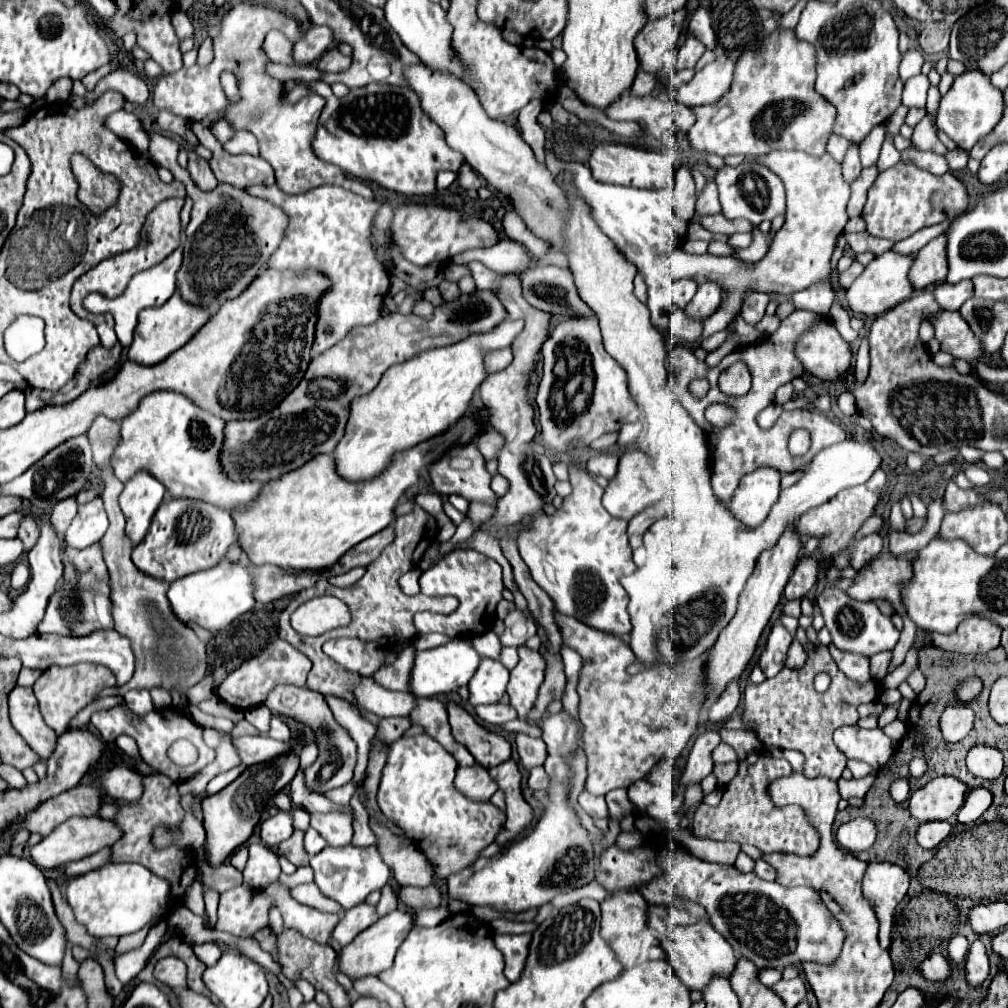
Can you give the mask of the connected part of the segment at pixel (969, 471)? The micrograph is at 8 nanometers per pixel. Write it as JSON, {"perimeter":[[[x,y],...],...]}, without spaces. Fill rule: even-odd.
{"perimeter":[[[969,465],[965,470],[965,474],[974,485],[983,486],[990,481],[987,470],[981,465]]]}

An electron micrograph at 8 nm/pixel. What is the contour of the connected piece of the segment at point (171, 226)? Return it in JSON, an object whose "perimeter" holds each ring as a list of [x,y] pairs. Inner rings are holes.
{"perimeter":[[[167,198],[163,202],[159,202],[149,214],[147,214],[147,222],[143,224],[143,234],[145,240],[141,240],[141,244],[129,252],[123,252],[123,254],[117,254],[109,260],[103,260],[101,264],[97,264],[93,270],[89,270],[87,274],[83,274],[73,290],[71,290],[71,310],[79,316],[79,318],[85,318],[89,322],[95,324],[97,332],[99,332],[99,338],[101,338],[101,346],[103,348],[113,348],[117,344],[117,336],[115,336],[115,330],[113,330],[113,316],[111,314],[101,314],[101,316],[91,316],[83,306],[83,298],[89,294],[89,292],[99,292],[107,298],[117,298],[123,294],[123,290],[127,288],[129,280],[141,272],[141,270],[147,270],[155,264],[159,264],[161,260],[165,260],[177,246],[179,246],[179,234],[181,234],[181,224],[179,224],[179,212],[183,208],[183,200],[181,198]]]}

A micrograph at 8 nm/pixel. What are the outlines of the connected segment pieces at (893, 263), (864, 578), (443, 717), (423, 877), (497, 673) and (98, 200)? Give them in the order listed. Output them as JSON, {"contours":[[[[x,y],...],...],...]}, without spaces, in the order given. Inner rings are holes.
{"contours":[[[[893,250],[877,256],[863,270],[863,274],[849,286],[849,290],[845,294],[845,306],[857,316],[879,316],[885,310],[897,306],[897,302],[911,298],[911,294],[915,292],[915,288],[909,280],[909,272],[911,272],[913,262],[915,262],[913,254],[905,256],[905,254],[899,254],[899,252],[893,252]]],[[[915,552],[903,556],[881,554],[857,574],[855,584],[847,590],[847,594],[855,600],[885,598],[901,614],[901,602],[897,602],[897,582],[901,582],[901,578],[909,578],[909,562],[913,560],[913,554]]],[[[415,698],[415,708],[411,710],[411,720],[425,728],[425,732],[437,740],[455,760],[459,766],[475,766],[473,756],[465,746],[461,746],[449,728],[447,722],[447,708],[437,698]]],[[[373,822],[371,828],[379,838],[377,848],[399,886],[429,886],[433,882],[433,868],[429,868],[429,860],[423,858],[413,842],[399,840],[387,828]]],[[[483,658],[477,668],[477,676],[469,680],[469,702],[477,704],[495,704],[503,698],[509,682],[509,670],[491,658]]],[[[85,156],[73,158],[73,172],[79,182],[79,198],[93,212],[109,208],[117,200],[117,180],[99,172]]]]}

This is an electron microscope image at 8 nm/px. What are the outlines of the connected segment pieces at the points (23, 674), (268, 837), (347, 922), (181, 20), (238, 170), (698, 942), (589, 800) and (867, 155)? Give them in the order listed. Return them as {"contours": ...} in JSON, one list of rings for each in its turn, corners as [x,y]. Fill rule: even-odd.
{"contours":[[[[23,668],[23,670],[19,672],[17,684],[19,684],[19,686],[25,686],[25,688],[31,688],[31,686],[35,684],[35,680],[37,680],[39,674],[41,674],[41,670],[29,670],[29,668]]],[[[277,812],[261,824],[261,840],[275,848],[279,842],[287,840],[293,834],[293,816],[291,812]]],[[[367,902],[357,904],[355,908],[345,912],[345,916],[335,926],[333,936],[339,940],[341,946],[347,946],[349,942],[353,942],[353,938],[357,934],[361,934],[363,930],[373,926],[377,920],[379,920],[379,914],[373,904],[367,904]]],[[[173,10],[171,22],[179,39],[193,37],[194,28],[186,12]]],[[[199,126],[191,128],[199,140],[199,144],[207,146],[213,156],[209,166],[219,182],[227,182],[237,188],[249,188],[253,184],[275,184],[273,168],[259,156],[233,156],[225,152],[225,148],[215,140],[209,128]]],[[[651,906],[649,908],[649,930],[653,932],[655,938],[659,938],[662,949],[667,953],[669,964],[675,968],[675,974],[689,990],[703,992],[705,986],[709,986],[711,978],[729,980],[737,966],[739,956],[729,946],[729,942],[725,942],[725,938],[721,938],[721,934],[717,934],[713,930],[713,926],[709,922],[705,922],[705,926],[701,926],[701,922],[697,922],[697,926],[675,928],[675,926],[669,926],[669,922],[665,922],[663,906]],[[665,934],[669,934],[666,940]]],[[[583,790],[579,794],[579,804],[581,804],[581,808],[585,808],[585,812],[591,812],[593,818],[607,818],[609,816],[603,796],[591,796],[587,790]]],[[[885,124],[873,128],[871,134],[867,134],[867,138],[859,144],[863,168],[869,168],[869,166],[873,166],[879,160],[879,152],[881,152],[883,140],[885,140]]]]}

